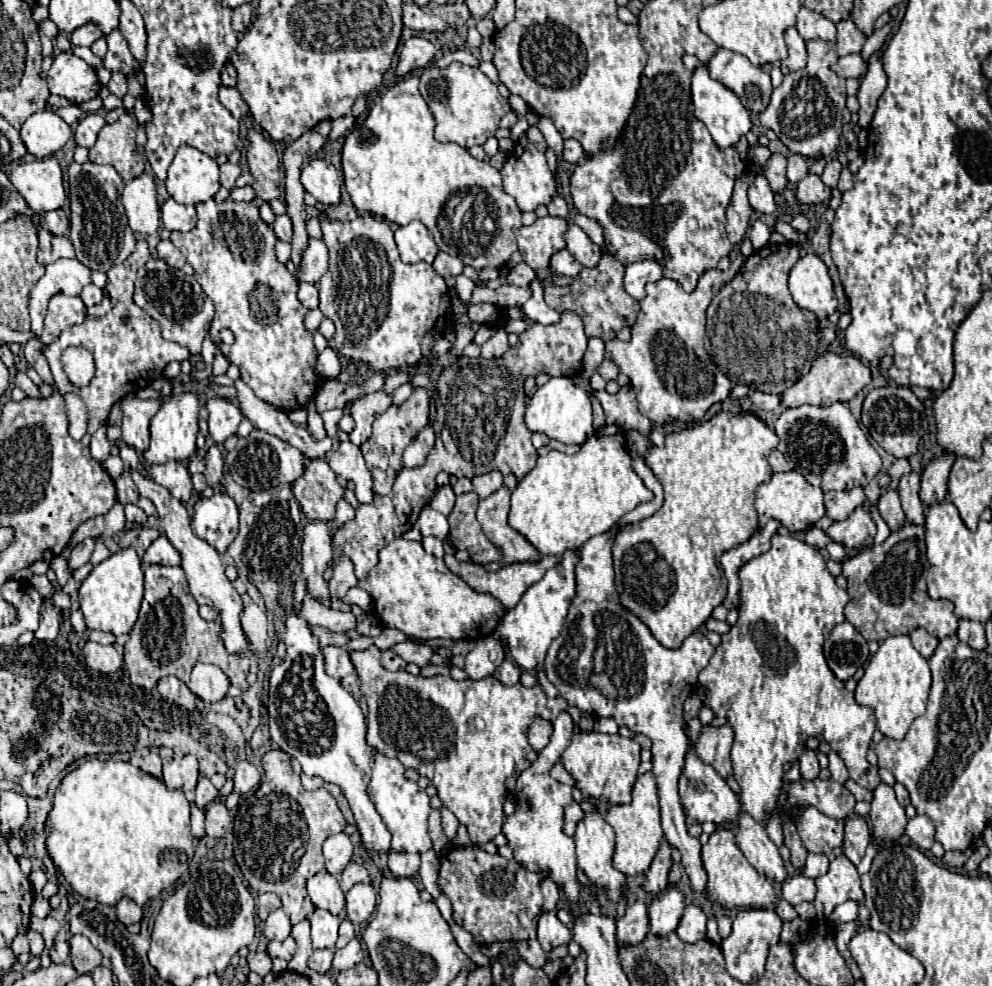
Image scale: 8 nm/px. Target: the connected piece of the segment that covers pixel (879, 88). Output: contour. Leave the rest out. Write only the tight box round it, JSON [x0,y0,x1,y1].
[858,49,886,127]

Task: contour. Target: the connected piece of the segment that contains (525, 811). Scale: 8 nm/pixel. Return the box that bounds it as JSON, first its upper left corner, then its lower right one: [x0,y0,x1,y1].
[502,711,580,903]

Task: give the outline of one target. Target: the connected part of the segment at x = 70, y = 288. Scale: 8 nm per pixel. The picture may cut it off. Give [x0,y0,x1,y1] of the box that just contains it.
[28,259,90,337]

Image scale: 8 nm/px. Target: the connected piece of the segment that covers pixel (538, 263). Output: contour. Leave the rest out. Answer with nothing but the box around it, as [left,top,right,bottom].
[516,217,568,273]

